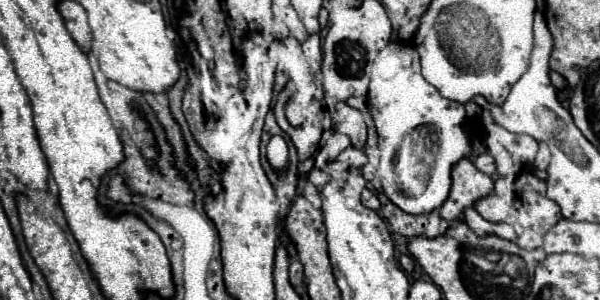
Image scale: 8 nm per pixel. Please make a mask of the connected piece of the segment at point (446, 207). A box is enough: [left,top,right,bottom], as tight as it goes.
[440,158,494,222]

